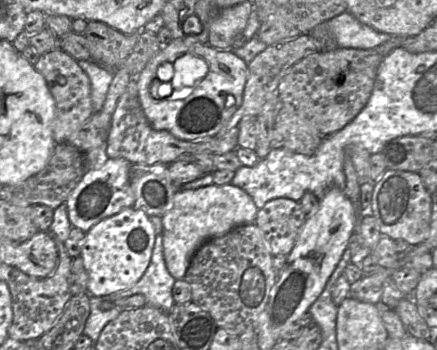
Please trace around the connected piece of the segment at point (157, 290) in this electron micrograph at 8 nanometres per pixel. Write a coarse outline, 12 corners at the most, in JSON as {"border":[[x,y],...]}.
{"border":[[163,223],[155,229],[152,256],[143,276],[131,287],[104,297],[116,301],[142,294],[146,305],[169,313],[175,305],[163,255]]}

